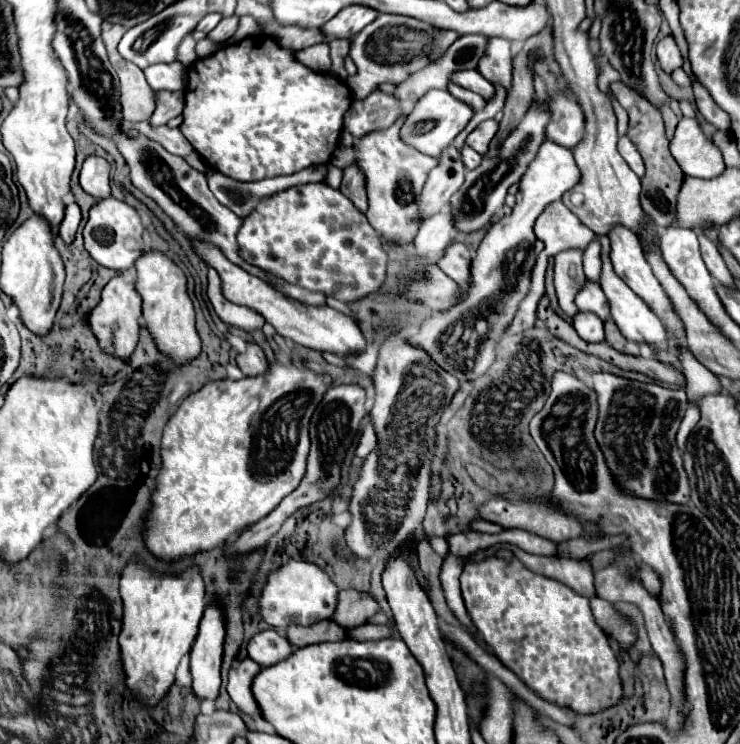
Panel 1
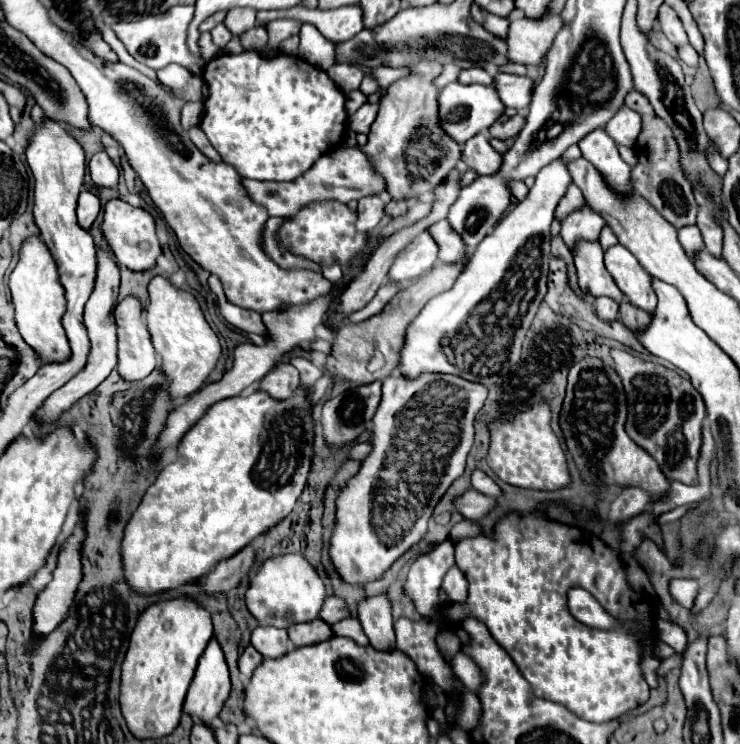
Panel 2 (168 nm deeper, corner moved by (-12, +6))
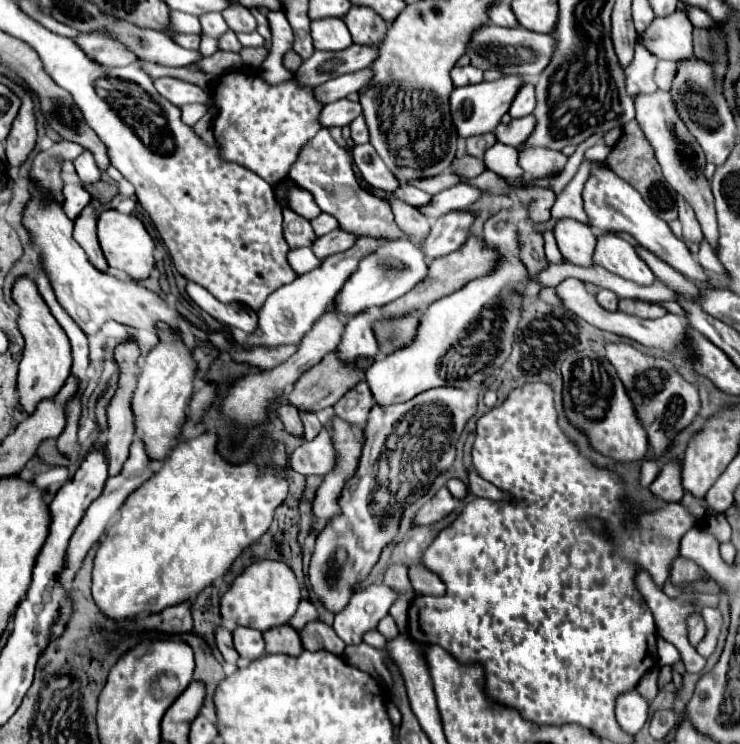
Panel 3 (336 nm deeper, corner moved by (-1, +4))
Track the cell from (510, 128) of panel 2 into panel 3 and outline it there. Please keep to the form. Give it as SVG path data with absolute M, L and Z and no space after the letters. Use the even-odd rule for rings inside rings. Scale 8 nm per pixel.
M529 114L519 120L511 120L511 124L499 124L495 128L495 136L499 142L517 148L521 146L521 142L525 142L525 138L529 138L529 134L533 134L533 126L535 118Z

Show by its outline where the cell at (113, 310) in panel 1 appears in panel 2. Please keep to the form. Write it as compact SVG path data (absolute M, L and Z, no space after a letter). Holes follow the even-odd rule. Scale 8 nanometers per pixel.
M126 296L114 310L116 316L116 326L118 326L118 374L124 380L142 380L144 376L148 376L154 366L156 366L156 350L150 342L150 334L142 322L142 304L136 296Z

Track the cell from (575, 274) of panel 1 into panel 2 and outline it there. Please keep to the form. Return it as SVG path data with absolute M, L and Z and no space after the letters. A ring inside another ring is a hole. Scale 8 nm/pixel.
M584 206L582 210L570 214L562 222L560 236L564 238L566 246L574 252L580 240L598 240L602 228L604 228L604 220L596 212L592 212L588 206Z

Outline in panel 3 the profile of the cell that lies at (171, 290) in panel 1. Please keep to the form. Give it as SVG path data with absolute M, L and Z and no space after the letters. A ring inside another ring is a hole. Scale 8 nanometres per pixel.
M159 326L159 344L147 354L131 400L135 432L145 444L149 460L153 462L165 460L169 450L175 446L177 434L181 434L181 426L187 420L187 406L193 396L193 378L197 372L197 364L191 350L183 344L183 338L177 336L179 334L169 330L169 326Z

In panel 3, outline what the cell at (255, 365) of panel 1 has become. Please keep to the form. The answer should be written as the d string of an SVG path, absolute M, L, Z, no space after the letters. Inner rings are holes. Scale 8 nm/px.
M287 404L279 406L279 418L289 434L303 438L303 422L299 418L299 412L293 406L287 406Z

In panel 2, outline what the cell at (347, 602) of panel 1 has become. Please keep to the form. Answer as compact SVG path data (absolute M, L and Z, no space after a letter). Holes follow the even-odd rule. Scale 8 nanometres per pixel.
M328 596L322 610L320 610L320 618L328 624L336 624L348 616L350 616L348 604L346 604L346 600L342 600L338 596Z

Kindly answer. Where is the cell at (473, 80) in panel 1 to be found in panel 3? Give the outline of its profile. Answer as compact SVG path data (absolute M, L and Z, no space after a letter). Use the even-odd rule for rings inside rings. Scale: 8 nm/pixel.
M525 84L519 92L517 92L517 96L515 96L515 100L513 100L513 104L511 104L511 110L509 110L509 114L511 114L511 118L523 118L523 116L529 116L533 110L535 110L535 88L533 88L533 84Z

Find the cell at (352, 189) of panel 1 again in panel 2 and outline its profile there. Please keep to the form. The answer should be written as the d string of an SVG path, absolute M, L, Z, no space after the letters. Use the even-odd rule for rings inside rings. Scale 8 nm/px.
M366 196L358 202L358 222L360 232L370 232L384 216L384 200L380 196Z

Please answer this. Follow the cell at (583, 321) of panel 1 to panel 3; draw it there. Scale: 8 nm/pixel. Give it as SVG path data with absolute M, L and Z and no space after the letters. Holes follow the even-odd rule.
M601 290L601 292L597 294L597 302L599 302L603 308L615 312L615 310L617 310L617 302L619 302L619 296L613 294L611 290Z

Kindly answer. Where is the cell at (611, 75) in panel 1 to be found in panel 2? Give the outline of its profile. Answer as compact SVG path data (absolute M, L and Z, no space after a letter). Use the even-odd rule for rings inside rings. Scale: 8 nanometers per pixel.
M622 106L606 124L606 134L618 144L632 148L640 134L640 114L628 106Z

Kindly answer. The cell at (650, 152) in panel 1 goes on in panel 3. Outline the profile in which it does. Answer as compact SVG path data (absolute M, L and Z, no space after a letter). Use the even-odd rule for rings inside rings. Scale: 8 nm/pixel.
M637 120L629 122L623 126L623 134L619 138L619 142L613 146L613 150L609 152L607 160L605 160L611 170L623 178L625 182L629 182L641 196L643 200L649 204L649 208L665 222L671 222L677 218L677 204L675 204L675 196L673 196L673 188L663 180L659 162L655 162L653 156L653 148L649 146L649 142L645 140L641 128L637 126Z

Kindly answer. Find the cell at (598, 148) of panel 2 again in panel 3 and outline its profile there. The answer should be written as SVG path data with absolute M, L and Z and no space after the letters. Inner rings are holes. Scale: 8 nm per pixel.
M593 162L591 176L583 190L583 204L585 204L587 218L589 218L589 226L593 230L629 232L631 236L635 236L639 240L639 244L643 248L657 254L657 258L661 258L663 262L667 262L669 266L673 266L675 270L679 270L693 282L707 282L705 270L693 260L685 242L675 238L673 232L669 230L667 222L661 222L661 218L657 218L653 214L653 210L649 210L649 206L641 198L641 194L633 186L629 186L625 180L621 180L617 174L613 174L613 170L605 168L603 162Z

